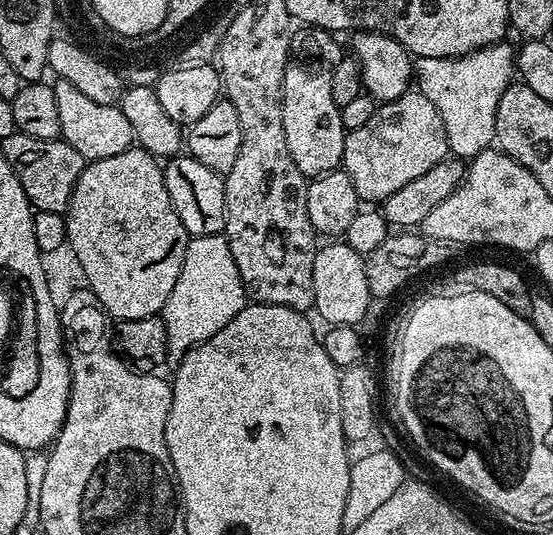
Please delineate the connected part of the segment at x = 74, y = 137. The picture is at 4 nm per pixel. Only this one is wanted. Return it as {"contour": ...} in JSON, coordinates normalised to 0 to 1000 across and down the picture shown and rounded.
{"contour":[[[103,148],[94,157],[99,191],[107,202],[108,258],[118,262],[128,279],[137,279],[157,301],[208,293],[208,286],[222,286],[242,273],[244,262],[237,249],[237,232],[222,219],[217,198],[179,196],[179,189],[165,189],[165,181],[143,174],[128,151]]]}

